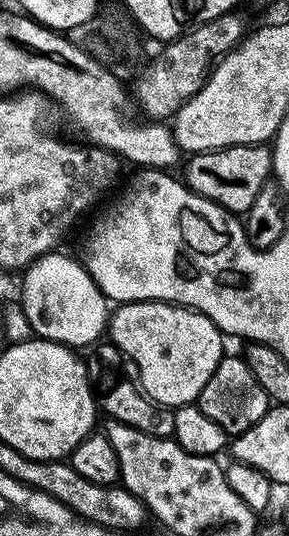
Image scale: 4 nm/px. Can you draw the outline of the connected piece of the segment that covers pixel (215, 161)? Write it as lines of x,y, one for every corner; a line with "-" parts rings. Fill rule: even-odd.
268,145
232,146
226,150
214,150
212,154
194,154
188,162
184,167
185,185
234,216
248,215
255,200
259,200
266,186
270,185
273,174
273,151

